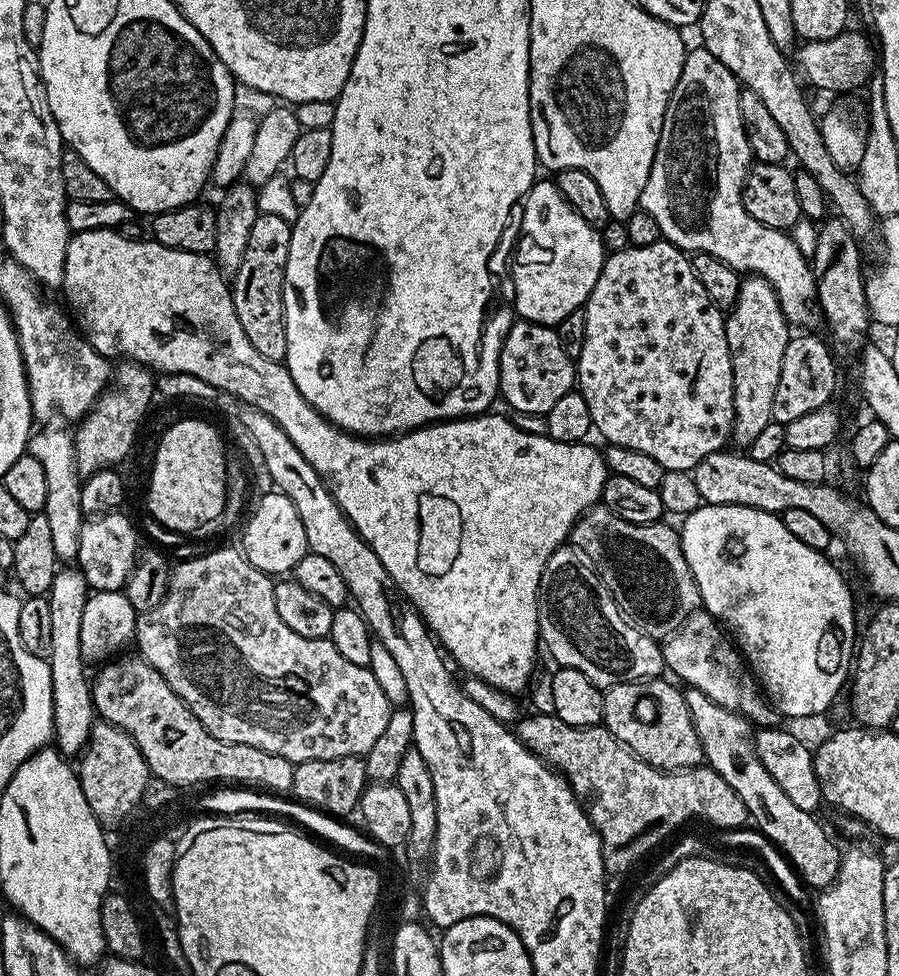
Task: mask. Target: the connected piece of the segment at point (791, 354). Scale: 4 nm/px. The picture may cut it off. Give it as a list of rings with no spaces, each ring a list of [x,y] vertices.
[[[804,334],[804,335],[808,336],[793,335],[791,339],[789,339],[788,345],[786,346],[786,354],[782,354],[782,375],[778,377],[778,390],[774,390],[774,410],[772,411],[772,419],[773,421],[775,421],[775,423],[778,424],[785,425],[789,424],[790,422],[794,422],[798,418],[802,418],[806,414],[810,414],[811,412],[813,412],[814,410],[818,410],[822,406],[832,404],[834,400],[834,398],[832,398],[832,395],[834,395],[836,392],[836,364],[834,361],[832,361],[833,349],[829,347],[827,343],[825,343],[826,345],[824,345],[823,342],[820,341],[818,337],[812,336],[816,334]]]

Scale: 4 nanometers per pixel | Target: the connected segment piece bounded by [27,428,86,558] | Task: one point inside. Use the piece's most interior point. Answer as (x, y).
(53, 447)

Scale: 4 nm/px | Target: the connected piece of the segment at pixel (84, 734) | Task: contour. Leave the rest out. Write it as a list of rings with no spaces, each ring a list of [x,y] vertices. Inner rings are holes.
[[[61,567],[57,571],[47,594],[50,602],[52,646],[46,653],[46,659],[52,679],[52,731],[55,747],[65,758],[76,758],[83,753],[97,719],[96,708],[92,704],[90,680],[89,677],[84,677],[86,665],[78,642],[78,630],[82,630],[82,610],[86,610],[90,589],[79,567],[71,567]]]

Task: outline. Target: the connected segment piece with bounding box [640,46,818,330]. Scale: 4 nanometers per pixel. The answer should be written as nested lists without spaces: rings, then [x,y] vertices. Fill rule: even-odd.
[[[703,46],[689,51],[684,57],[682,74],[670,94],[670,102],[666,106],[666,114],[662,122],[662,134],[658,138],[658,146],[654,154],[654,162],[650,166],[650,178],[642,190],[640,208],[649,212],[658,222],[661,237],[669,244],[685,254],[714,254],[722,262],[726,262],[741,274],[760,276],[778,294],[778,302],[782,306],[782,314],[789,325],[805,324],[805,329],[812,330],[818,322],[818,305],[816,303],[816,275],[812,273],[809,257],[798,250],[791,235],[787,231],[770,226],[762,226],[750,214],[746,214],[746,206],[742,202],[744,179],[754,163],[750,150],[750,142],[746,138],[746,130],[742,126],[742,110],[738,110],[738,98],[742,85],[736,76],[714,54],[710,54]]]

